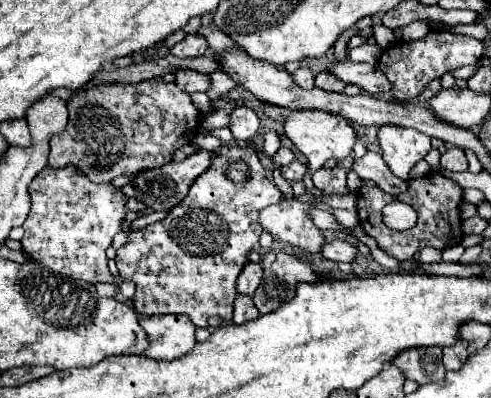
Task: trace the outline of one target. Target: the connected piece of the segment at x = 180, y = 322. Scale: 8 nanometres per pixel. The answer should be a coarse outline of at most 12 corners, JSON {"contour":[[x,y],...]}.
{"contour":[[188,315],[142,317],[152,359],[172,361],[194,349]]}

